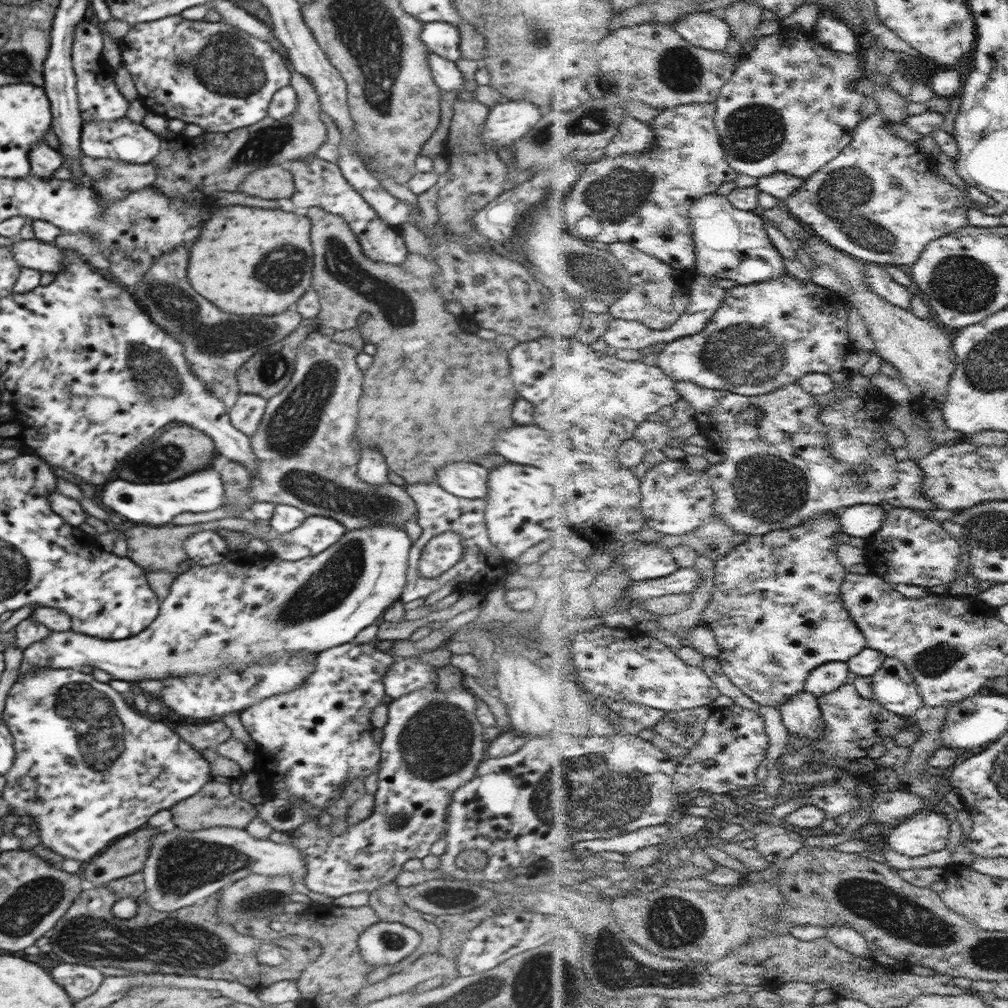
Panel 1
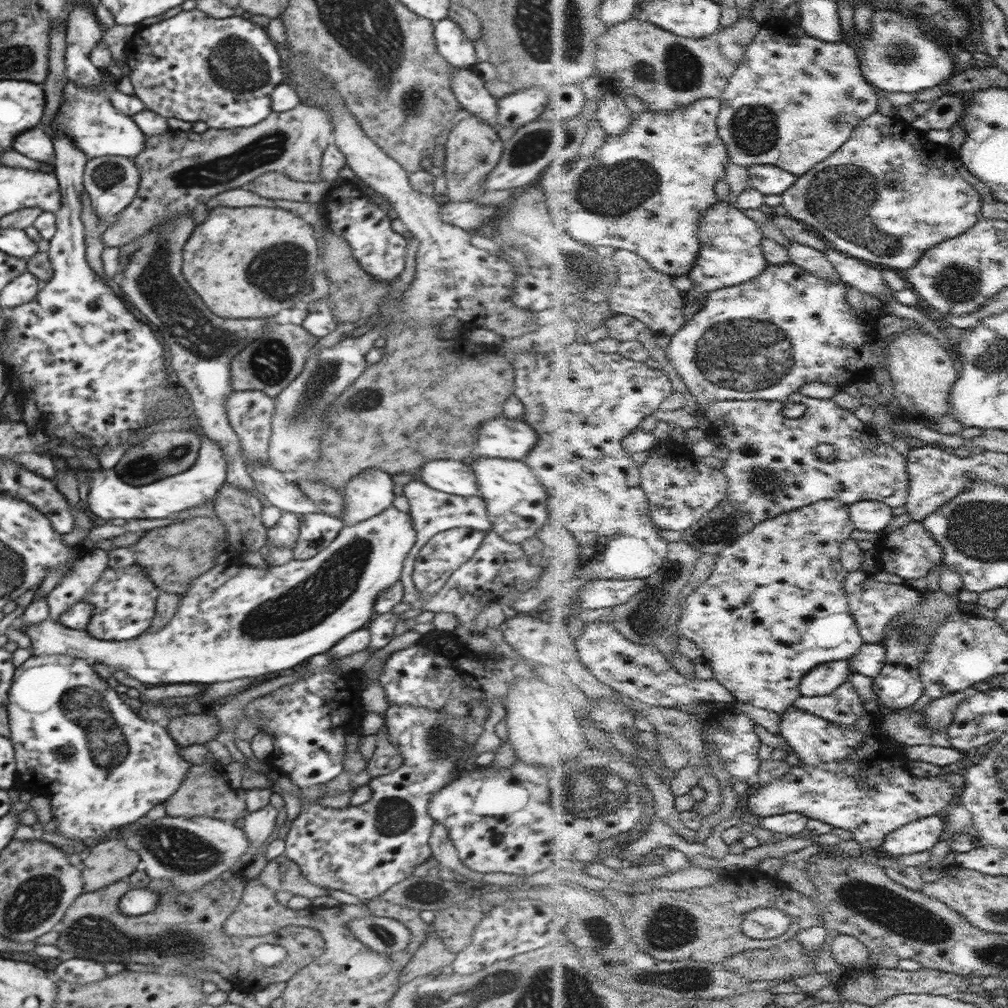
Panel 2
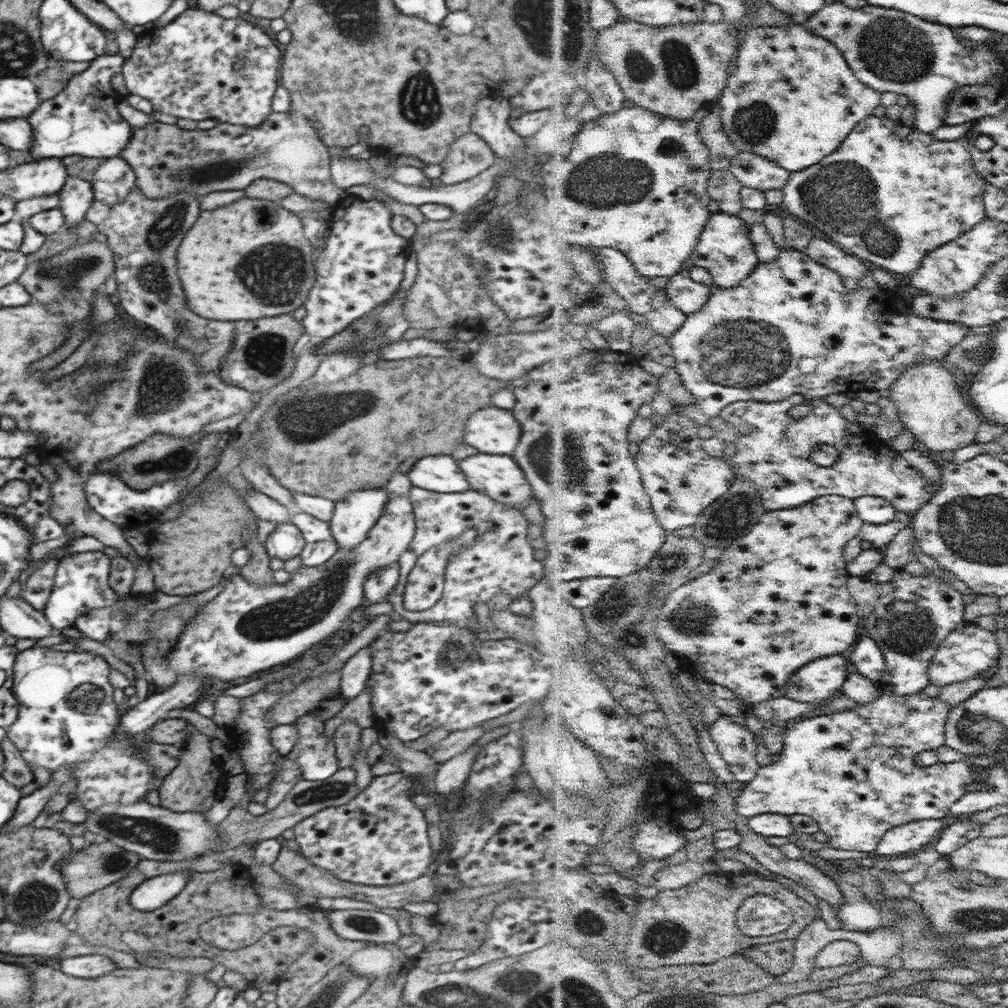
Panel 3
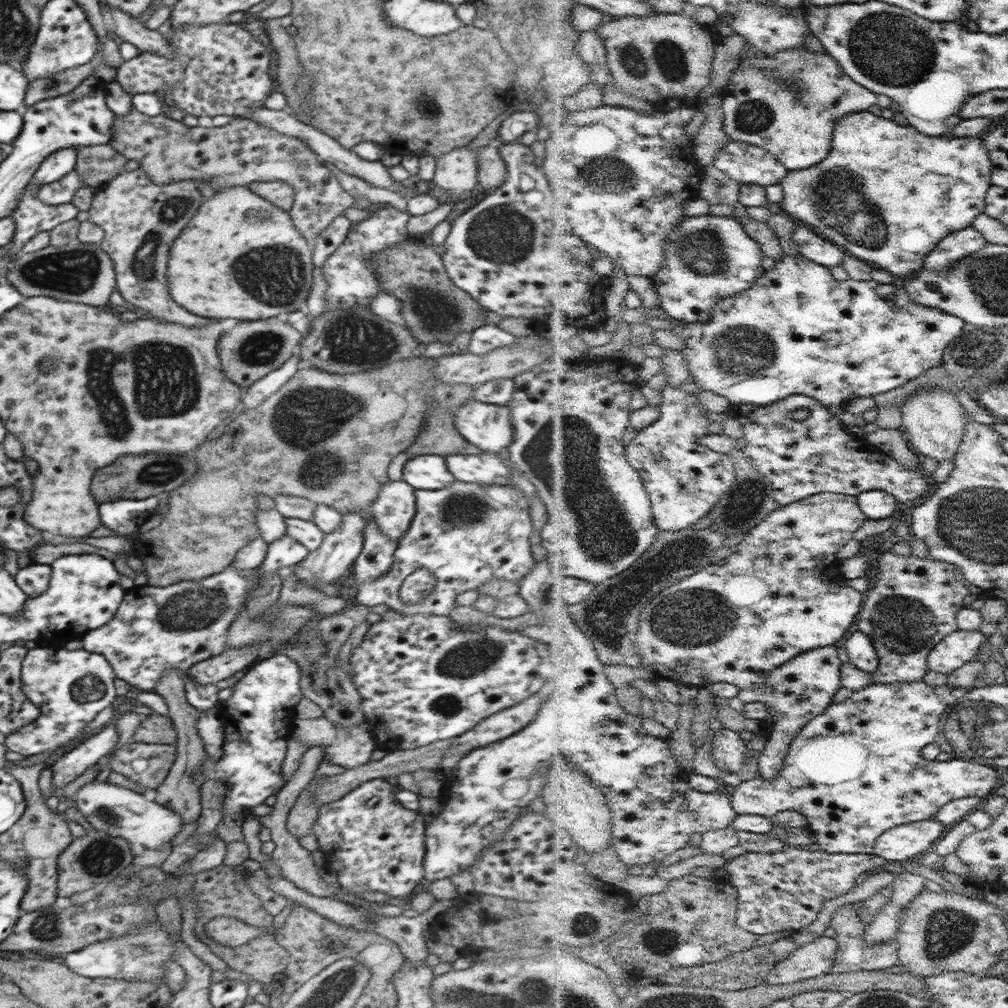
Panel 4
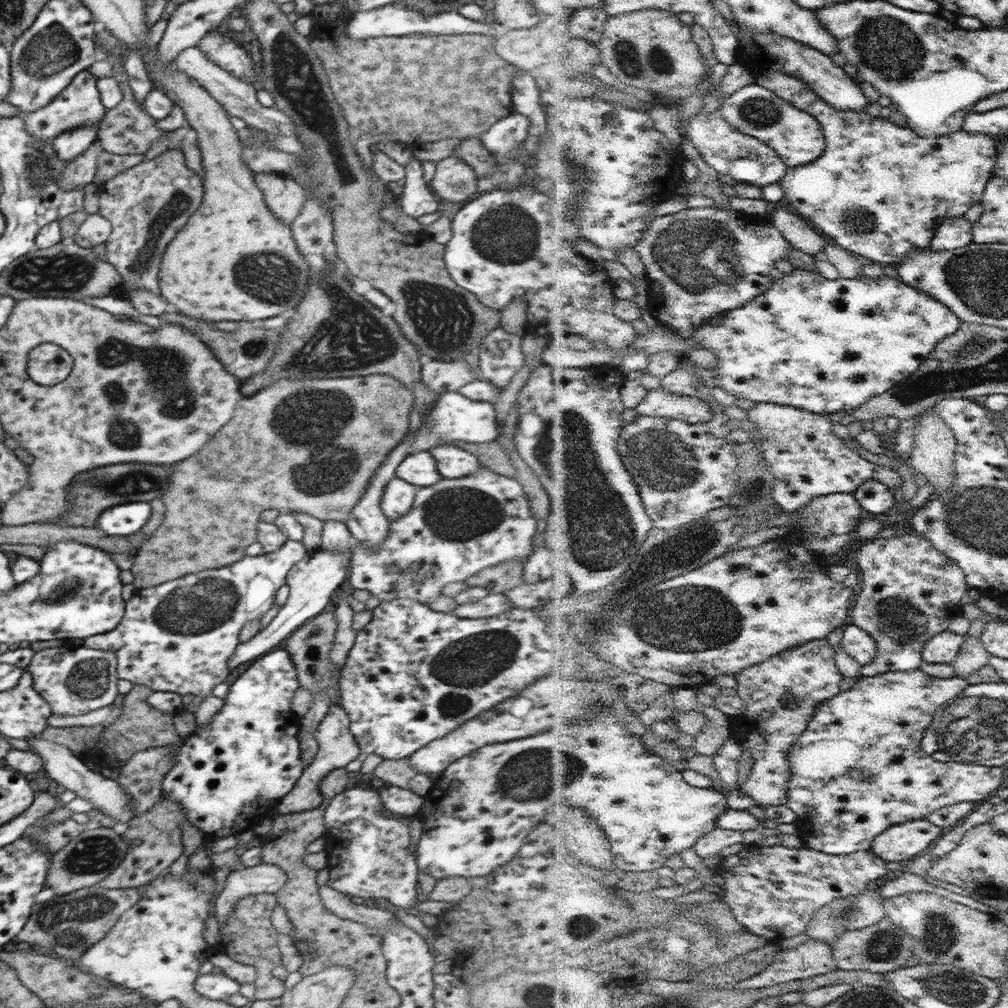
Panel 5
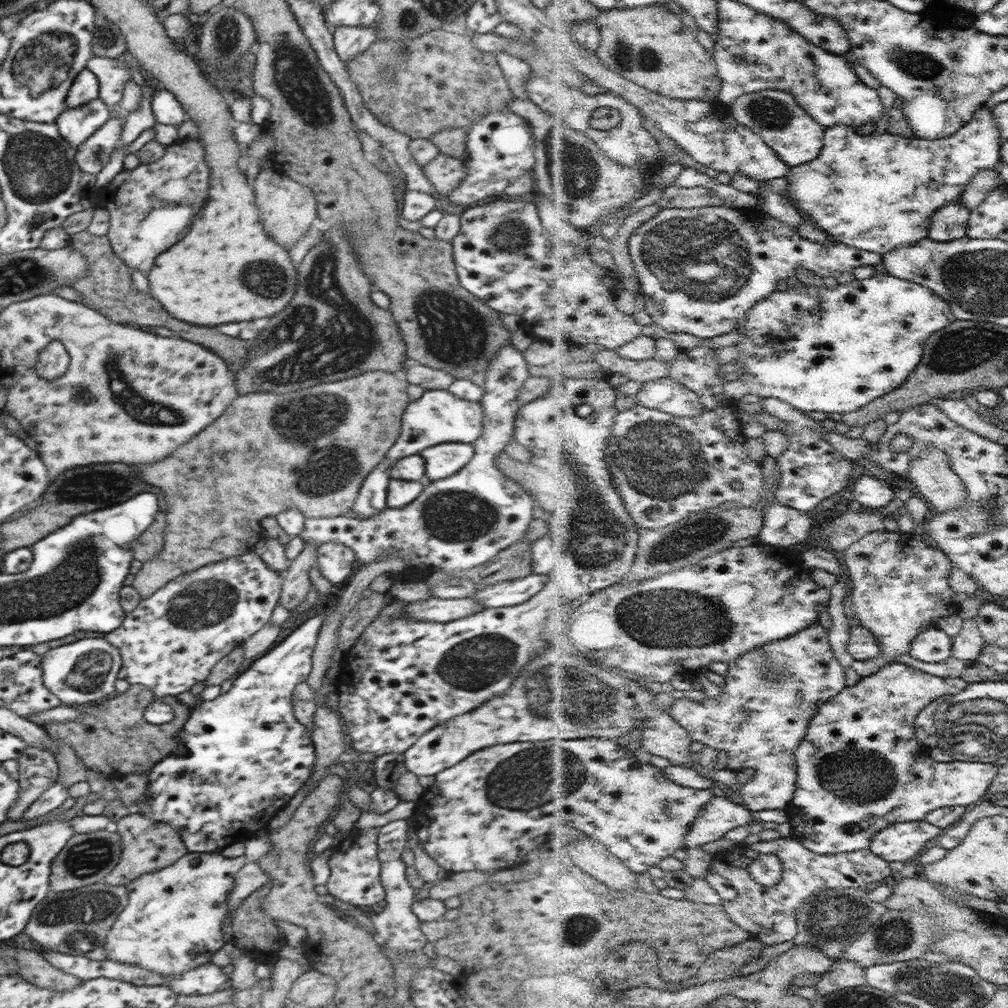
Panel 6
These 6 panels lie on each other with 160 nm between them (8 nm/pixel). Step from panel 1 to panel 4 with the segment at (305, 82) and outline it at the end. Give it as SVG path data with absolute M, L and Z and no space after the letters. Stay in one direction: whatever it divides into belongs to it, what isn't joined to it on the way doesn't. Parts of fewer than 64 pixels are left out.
M135 108L112 123L110 144L127 160L137 160L150 180L168 184L179 180L204 182L215 189L247 186L251 182L282 181L295 190L288 216L311 247L316 238L343 210L352 207L354 197L342 189L338 178L298 138L284 136L258 121L234 118L221 127L187 127L182 121L160 114L152 117Z

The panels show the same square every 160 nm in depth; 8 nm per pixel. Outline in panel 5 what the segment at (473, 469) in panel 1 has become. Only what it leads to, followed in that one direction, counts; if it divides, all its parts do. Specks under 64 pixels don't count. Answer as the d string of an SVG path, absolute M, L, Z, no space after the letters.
M429 450L409 454L397 466L395 476L416 487L432 486L442 478Z

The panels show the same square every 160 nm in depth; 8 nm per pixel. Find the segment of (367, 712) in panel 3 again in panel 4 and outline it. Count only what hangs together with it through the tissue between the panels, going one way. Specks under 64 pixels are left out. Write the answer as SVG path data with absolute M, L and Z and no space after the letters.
M320 747L309 748L301 758L300 765L289 780L282 786L277 794L277 799L273 805L273 809L267 817L260 817L259 822L262 827L270 828L271 841L275 844L275 849L271 852L273 863L282 871L284 877L291 880L298 888L306 890L306 892L317 897L326 897L331 899L339 899L339 895L335 888L327 886L325 882L317 874L317 866L310 851L303 849L298 843L298 839L286 828L287 818L291 808L295 805L295 800L299 794L306 789L310 782L316 777L318 764L322 762L325 756L325 750Z

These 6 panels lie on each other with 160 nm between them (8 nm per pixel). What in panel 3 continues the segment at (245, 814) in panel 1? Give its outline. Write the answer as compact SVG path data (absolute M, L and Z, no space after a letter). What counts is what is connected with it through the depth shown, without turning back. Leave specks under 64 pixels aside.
M193 726L189 732L189 738L182 746L178 766L163 778L158 788L160 806L174 812L203 813L209 810L215 801L215 788L222 773L221 762L210 750L209 736L200 733Z

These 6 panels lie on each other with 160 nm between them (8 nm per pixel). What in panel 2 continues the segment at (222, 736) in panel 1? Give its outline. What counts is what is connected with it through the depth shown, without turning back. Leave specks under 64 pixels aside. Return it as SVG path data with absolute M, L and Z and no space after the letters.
M181 714L165 722L168 734L180 747L207 745L222 735L222 726L214 715Z

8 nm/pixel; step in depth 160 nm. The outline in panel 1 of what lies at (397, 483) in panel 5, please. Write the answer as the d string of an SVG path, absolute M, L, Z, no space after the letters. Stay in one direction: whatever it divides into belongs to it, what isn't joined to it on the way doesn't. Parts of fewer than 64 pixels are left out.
M376 525L376 527L364 527L347 531L344 536L326 551L301 560L278 560L275 556L249 555L243 549L228 552L224 561L210 566L198 566L180 573L172 581L168 596L159 603L159 616L143 632L122 640L102 640L100 638L86 636L72 630L65 632L50 631L50 635L44 640L39 640L23 650L23 661L20 663L18 674L24 676L27 672L36 672L43 668L74 669L81 666L93 666L108 672L114 680L126 680L136 683L137 680L163 679L164 677L181 677L189 674L215 673L220 669L227 669L232 665L263 665L278 659L285 659L298 653L319 653L341 644L350 643L358 633L380 618L380 614L401 597L407 583L408 560L410 548L413 546L405 529L396 529L396 525Z

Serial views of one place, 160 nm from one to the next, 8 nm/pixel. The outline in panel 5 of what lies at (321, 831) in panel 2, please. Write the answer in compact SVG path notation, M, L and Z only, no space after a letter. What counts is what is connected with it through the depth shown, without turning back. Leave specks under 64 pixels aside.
M366 785L352 787L338 793L326 807L324 815L325 829L322 837L325 839L325 849L328 857L329 880L327 884L338 892L347 894L356 901L366 898L385 898L388 902L402 908L417 908L421 898L418 888L419 866L415 853L408 851L410 846L410 821L396 817L384 817L382 811L380 789L372 789Z

